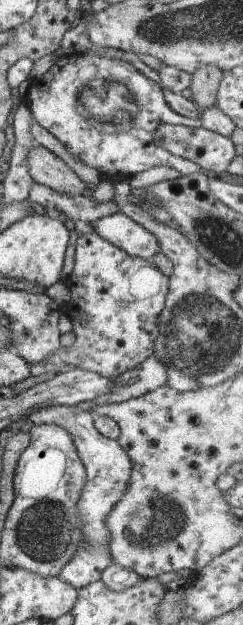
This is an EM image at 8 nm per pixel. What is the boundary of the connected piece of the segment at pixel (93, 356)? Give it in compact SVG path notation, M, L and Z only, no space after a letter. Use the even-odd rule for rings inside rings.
M95 231L79 237L76 246L75 267L64 282L71 299L62 307L71 319L75 343L31 365L30 375L57 376L76 367L117 378L154 355L169 278L151 261L128 255Z

